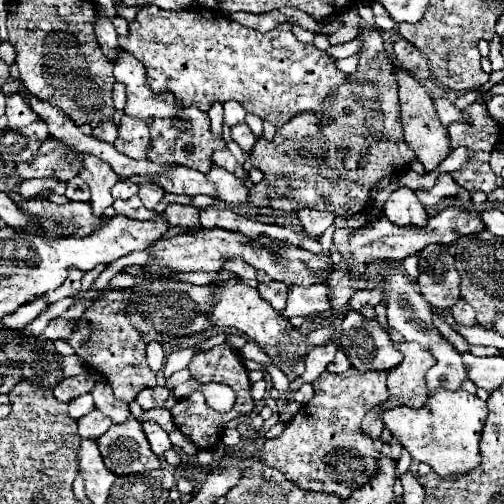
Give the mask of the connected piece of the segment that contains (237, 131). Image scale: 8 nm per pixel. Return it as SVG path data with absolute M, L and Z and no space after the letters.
M248 124L234 126L232 128L232 140L238 142L238 146L244 150L244 154L250 154L250 150L252 150L252 146L256 142L256 138L254 138L254 134L252 134L252 130L250 130Z

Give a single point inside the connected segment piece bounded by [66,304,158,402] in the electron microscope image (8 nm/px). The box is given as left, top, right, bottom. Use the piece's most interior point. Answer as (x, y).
(110, 346)

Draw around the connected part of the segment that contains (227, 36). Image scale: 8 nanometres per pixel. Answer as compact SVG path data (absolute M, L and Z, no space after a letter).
M144 6L130 24L130 34L126 38L120 36L118 42L122 50L128 50L144 64L146 80L154 94L172 92L178 106L196 106L202 112L208 112L214 102L236 100L248 114L256 114L274 126L282 126L292 116L302 112L324 112L326 100L332 96L332 88L342 86L348 80L348 74L336 68L332 56L318 50L314 44L296 40L290 22L278 24L274 30L262 34L224 18L224 14L218 10L200 6L178 12L162 10L158 6Z

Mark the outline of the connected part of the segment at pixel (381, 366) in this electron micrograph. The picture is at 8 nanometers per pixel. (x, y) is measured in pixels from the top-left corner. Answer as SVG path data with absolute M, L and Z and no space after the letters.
M350 310L342 320L342 350L356 370L390 370L402 362L402 352L394 348L388 332L376 322Z

